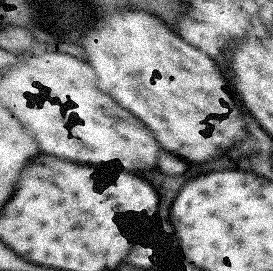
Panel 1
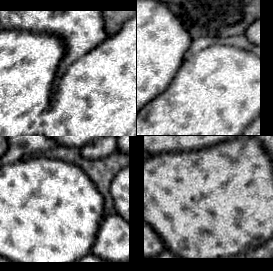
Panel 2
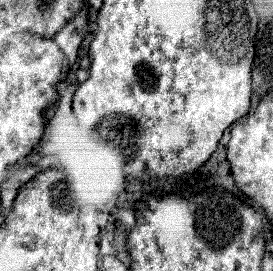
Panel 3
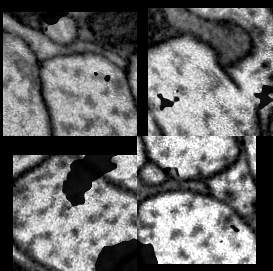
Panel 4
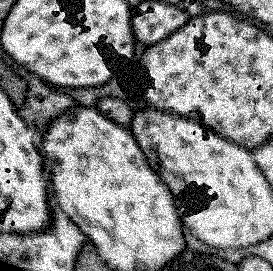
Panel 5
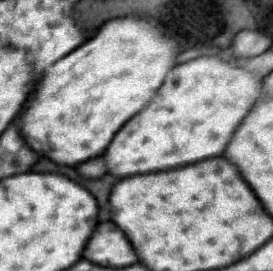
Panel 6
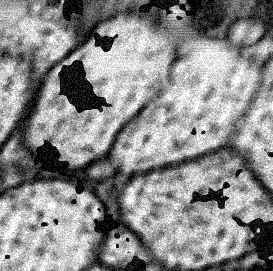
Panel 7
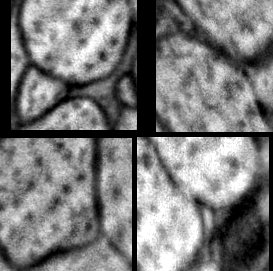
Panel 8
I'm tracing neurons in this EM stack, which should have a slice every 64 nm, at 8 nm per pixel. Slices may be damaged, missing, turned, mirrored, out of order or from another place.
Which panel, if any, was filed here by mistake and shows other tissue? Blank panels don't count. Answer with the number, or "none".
3

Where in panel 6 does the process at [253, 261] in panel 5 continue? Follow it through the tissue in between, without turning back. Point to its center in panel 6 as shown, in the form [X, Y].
[248, 43]

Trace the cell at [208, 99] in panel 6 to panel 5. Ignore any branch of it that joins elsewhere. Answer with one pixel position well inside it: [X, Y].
[223, 196]

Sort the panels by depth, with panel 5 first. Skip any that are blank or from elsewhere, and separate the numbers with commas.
5, 2, 8, 1, 7, 6, 4

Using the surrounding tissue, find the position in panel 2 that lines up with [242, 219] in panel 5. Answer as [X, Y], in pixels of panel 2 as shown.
[245, 77]

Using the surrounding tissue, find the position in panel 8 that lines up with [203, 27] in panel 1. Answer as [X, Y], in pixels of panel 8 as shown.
[272, 82]

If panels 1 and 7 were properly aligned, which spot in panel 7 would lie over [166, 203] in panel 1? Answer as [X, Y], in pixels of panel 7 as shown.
[112, 205]

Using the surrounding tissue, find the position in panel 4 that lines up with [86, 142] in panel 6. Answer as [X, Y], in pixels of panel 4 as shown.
[164, 149]

